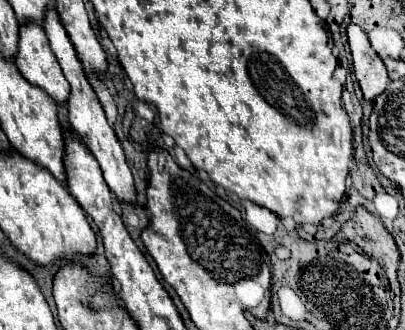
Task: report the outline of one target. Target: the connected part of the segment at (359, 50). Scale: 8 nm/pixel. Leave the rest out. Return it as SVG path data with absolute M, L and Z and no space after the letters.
M349 25L347 37L349 37L351 55L353 55L355 77L363 91L363 97L365 97L365 101L373 101L389 85L387 69L385 69L381 57L373 51L373 47L367 39L367 33L359 25Z

